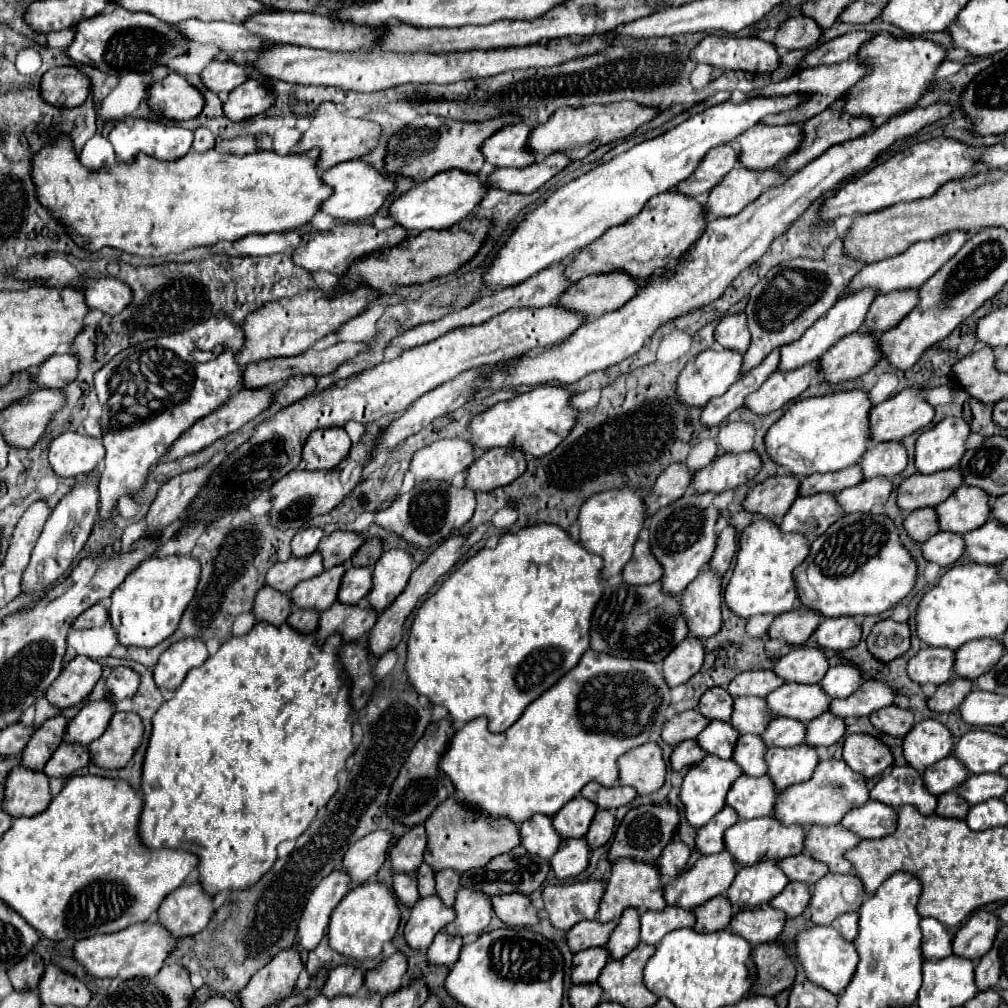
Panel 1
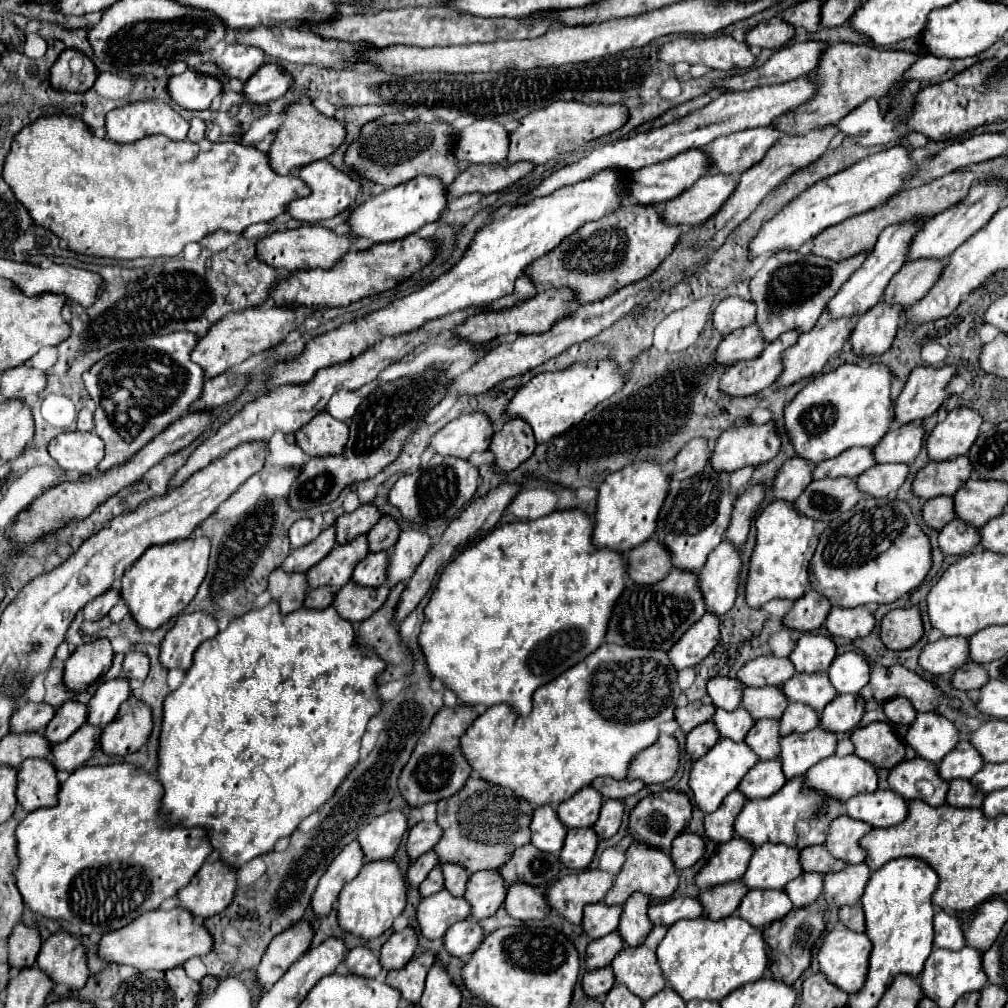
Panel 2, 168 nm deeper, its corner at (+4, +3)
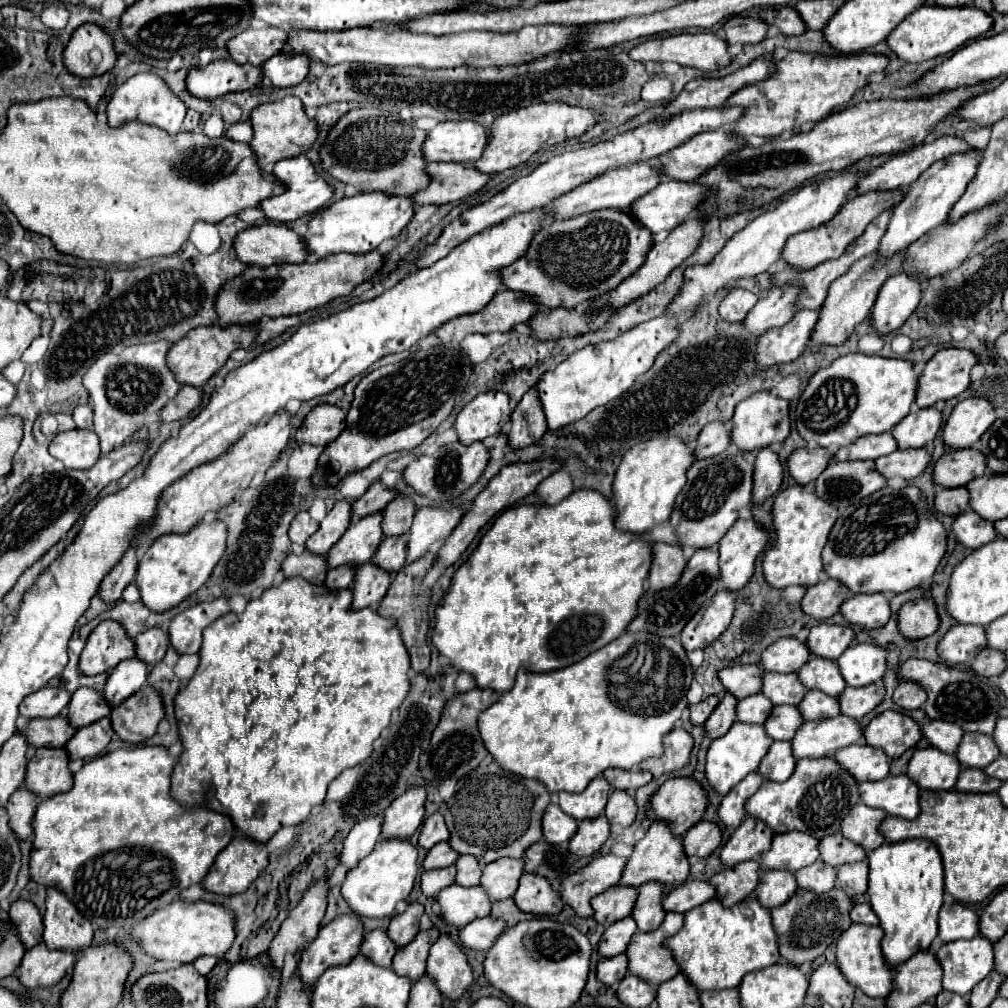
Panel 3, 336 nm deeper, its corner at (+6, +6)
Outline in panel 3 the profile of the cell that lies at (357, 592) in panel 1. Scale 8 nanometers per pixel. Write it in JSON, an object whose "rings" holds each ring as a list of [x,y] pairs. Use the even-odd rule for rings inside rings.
{"rings":[[[392,536],[392,538],[384,538],[376,550],[376,556],[372,558],[374,564],[378,564],[378,568],[382,568],[384,572],[396,572],[404,566],[406,562],[406,536]]]}

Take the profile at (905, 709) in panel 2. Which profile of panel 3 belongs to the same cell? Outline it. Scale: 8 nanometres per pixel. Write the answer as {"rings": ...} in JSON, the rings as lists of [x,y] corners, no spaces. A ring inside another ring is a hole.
{"rings":[[[900,682],[898,688],[894,690],[894,704],[900,706],[902,710],[906,710],[906,712],[922,708],[924,700],[926,700],[926,692],[918,684]]]}

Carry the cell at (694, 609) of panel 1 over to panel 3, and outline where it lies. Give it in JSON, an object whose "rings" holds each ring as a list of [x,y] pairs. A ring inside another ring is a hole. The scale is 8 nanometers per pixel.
{"rings":[[[736,520],[734,528],[722,536],[718,566],[726,590],[740,590],[754,574],[754,562],[768,542],[766,532],[754,520]]]}

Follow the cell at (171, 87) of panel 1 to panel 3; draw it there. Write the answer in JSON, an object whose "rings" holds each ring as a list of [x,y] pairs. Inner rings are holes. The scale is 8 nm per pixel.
{"rings":[[[224,58],[208,66],[192,68],[186,76],[186,90],[196,98],[216,100],[230,92],[242,92],[258,86],[260,78],[260,68],[238,66]]]}

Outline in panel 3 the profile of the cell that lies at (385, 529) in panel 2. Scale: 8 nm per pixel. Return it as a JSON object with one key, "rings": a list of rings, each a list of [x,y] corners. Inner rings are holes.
{"rings":[[[396,496],[384,508],[384,520],[382,520],[384,536],[404,536],[404,534],[408,534],[414,512],[416,512],[416,508],[414,508],[414,502],[410,498]]]}

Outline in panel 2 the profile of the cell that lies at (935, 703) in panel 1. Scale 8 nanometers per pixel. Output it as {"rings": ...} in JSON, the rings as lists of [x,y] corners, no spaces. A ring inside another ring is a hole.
{"rings":[[[966,661],[954,675],[952,683],[956,689],[962,689],[962,691],[970,691],[970,689],[980,689],[988,683],[988,671],[984,665],[980,663],[972,663],[972,661]]]}

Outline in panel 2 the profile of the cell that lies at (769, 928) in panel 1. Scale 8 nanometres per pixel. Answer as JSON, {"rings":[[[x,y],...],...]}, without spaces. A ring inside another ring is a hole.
{"rings":[[[750,889],[738,907],[738,915],[754,927],[768,927],[774,919],[780,919],[792,911],[792,901],[780,889]]]}

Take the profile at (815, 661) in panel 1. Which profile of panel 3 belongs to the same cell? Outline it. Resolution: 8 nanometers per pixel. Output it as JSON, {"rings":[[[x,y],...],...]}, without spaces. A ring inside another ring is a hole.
{"rings":[[[820,622],[810,630],[806,638],[806,646],[812,656],[836,660],[850,646],[852,640],[854,640],[854,632],[850,626]]]}

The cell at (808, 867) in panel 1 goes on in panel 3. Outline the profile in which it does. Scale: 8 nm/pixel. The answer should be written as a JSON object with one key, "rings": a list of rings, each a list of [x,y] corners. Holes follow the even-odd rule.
{"rings":[[[830,834],[818,842],[820,858],[824,864],[840,868],[846,862],[858,862],[864,858],[864,850],[858,844],[852,844],[840,834]]]}

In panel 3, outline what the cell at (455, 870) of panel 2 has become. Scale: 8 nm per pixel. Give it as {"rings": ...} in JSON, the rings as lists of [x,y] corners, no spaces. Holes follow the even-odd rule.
{"rings":[[[460,856],[458,860],[456,860],[456,882],[460,884],[460,886],[466,886],[466,888],[470,888],[470,886],[476,886],[478,882],[480,882],[480,876],[482,876],[482,870],[480,870],[480,864],[478,864],[478,860],[474,858],[474,856]]]}

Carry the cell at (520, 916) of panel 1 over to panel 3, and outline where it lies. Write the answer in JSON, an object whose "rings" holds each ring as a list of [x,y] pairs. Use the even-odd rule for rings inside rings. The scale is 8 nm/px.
{"rings":[[[522,874],[520,886],[514,894],[514,904],[528,914],[554,916],[562,910],[562,900],[556,890],[552,890],[546,878],[536,874]]]}

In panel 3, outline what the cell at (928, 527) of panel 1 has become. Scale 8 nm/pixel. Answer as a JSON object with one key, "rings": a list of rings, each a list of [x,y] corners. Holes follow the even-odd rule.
{"rings":[[[966,488],[942,490],[934,496],[934,506],[938,512],[946,516],[958,516],[968,510],[968,490]]]}

